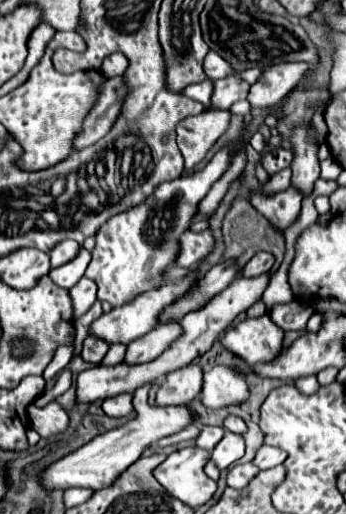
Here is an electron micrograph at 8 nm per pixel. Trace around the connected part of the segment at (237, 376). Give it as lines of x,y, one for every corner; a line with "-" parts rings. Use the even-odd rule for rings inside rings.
215,366
203,374
201,402
207,408
227,408
231,404
241,404
249,396
245,376
239,370
227,366

